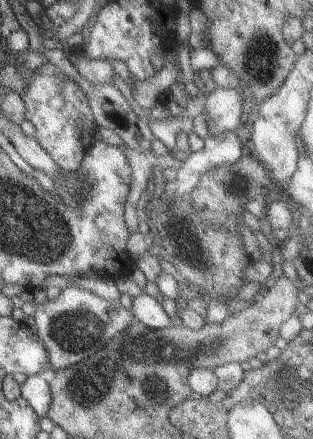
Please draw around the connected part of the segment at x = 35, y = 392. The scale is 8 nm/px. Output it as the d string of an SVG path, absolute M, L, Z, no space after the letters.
M36 373L27 375L24 382L19 384L20 401L26 402L37 417L44 417L50 404L48 383L48 375Z

